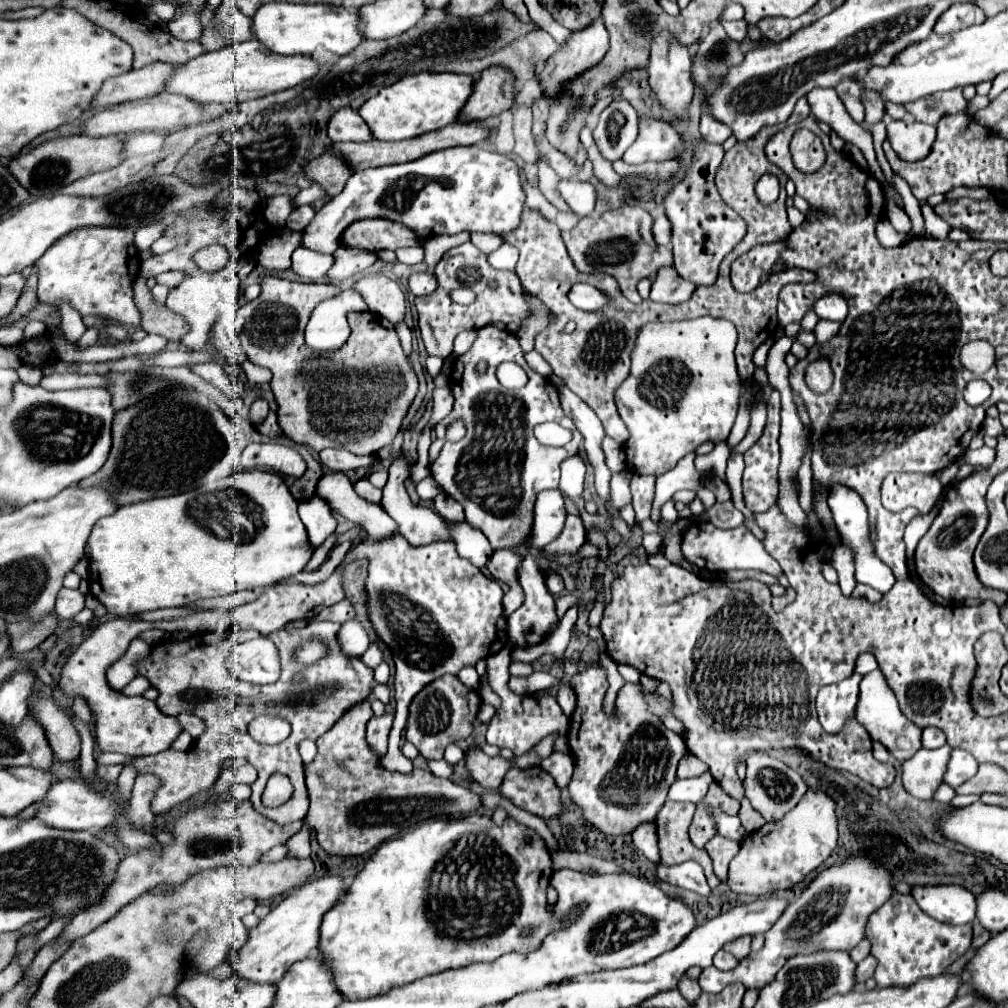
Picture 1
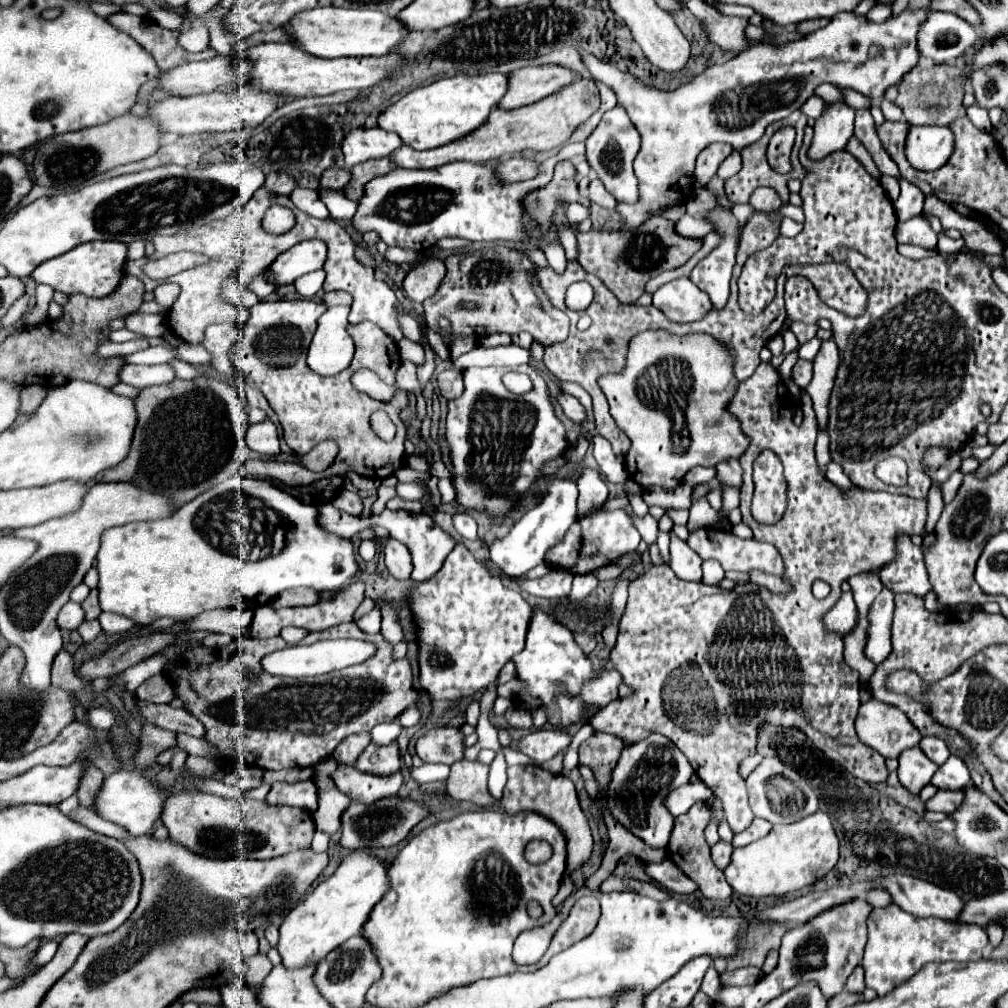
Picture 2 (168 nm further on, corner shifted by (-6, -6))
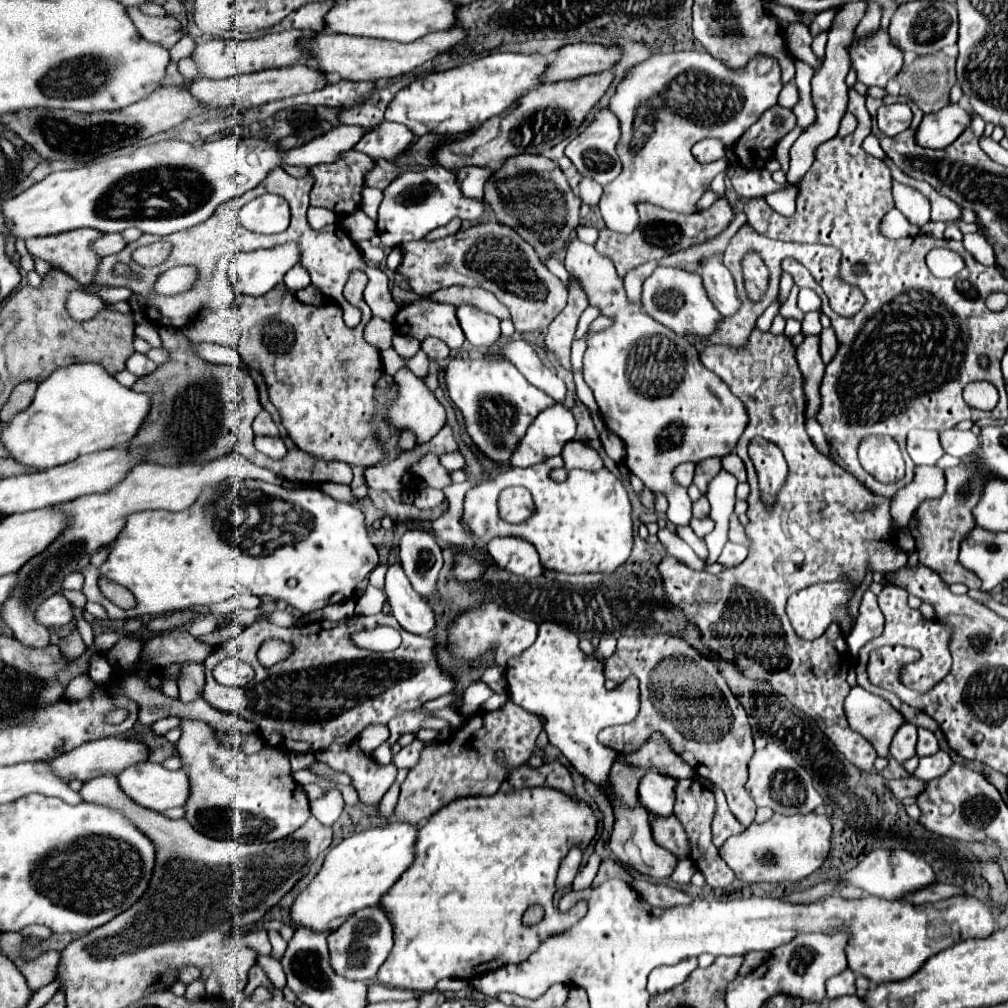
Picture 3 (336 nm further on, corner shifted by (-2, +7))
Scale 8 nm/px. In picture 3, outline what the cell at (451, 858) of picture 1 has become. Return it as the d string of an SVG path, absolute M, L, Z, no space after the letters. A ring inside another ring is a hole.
M532 787L532 789L514 789L514 791L498 791L494 795L478 795L478 797L462 797L458 801L448 803L446 807L442 807L440 811L436 811L426 825L420 827L420 835L418 835L418 843L416 843L416 861L414 865L402 873L402 877L388 889L388 893L382 897L382 905L390 909L392 915L392 923L394 923L394 949L388 955L388 959L382 963L380 971L378 971L378 981L390 987L400 987L400 989L412 989L412 991L432 991L436 987L436 983L444 977L450 979L472 979L478 975L478 967L486 965L486 971L494 971L498 967L504 967L508 963L520 963L524 961L532 951L538 949L538 945L552 933L560 933L568 927L572 927L574 923L578 923L584 915L586 915L586 905L578 903L572 907L570 913L560 913L558 909L554 911L554 903L552 903L552 895L554 895L554 881L556 881L556 873L560 867L560 861L568 855L570 847L582 847L586 849L590 845L590 841L596 835L596 825L598 819L594 815L594 809L590 807L590 803L578 799L578 797L568 797L558 789L552 787ZM530 905L542 905L546 915L544 919L534 925L534 927L524 927L522 925L522 915Z

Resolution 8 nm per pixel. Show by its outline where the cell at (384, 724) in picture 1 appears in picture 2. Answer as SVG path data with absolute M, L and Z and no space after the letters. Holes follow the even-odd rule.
M390 742L390 744L368 744L368 748L360 754L358 762L354 764L354 768L368 772L368 774L378 774L378 776L388 776L394 774L398 768L402 766L400 760L400 748L398 742Z

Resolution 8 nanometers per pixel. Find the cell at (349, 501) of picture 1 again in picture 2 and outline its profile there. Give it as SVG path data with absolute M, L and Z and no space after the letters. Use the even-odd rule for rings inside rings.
M388 536L384 544L384 564L392 576L410 578L410 572L412 572L410 550L402 542L394 540L392 536Z

